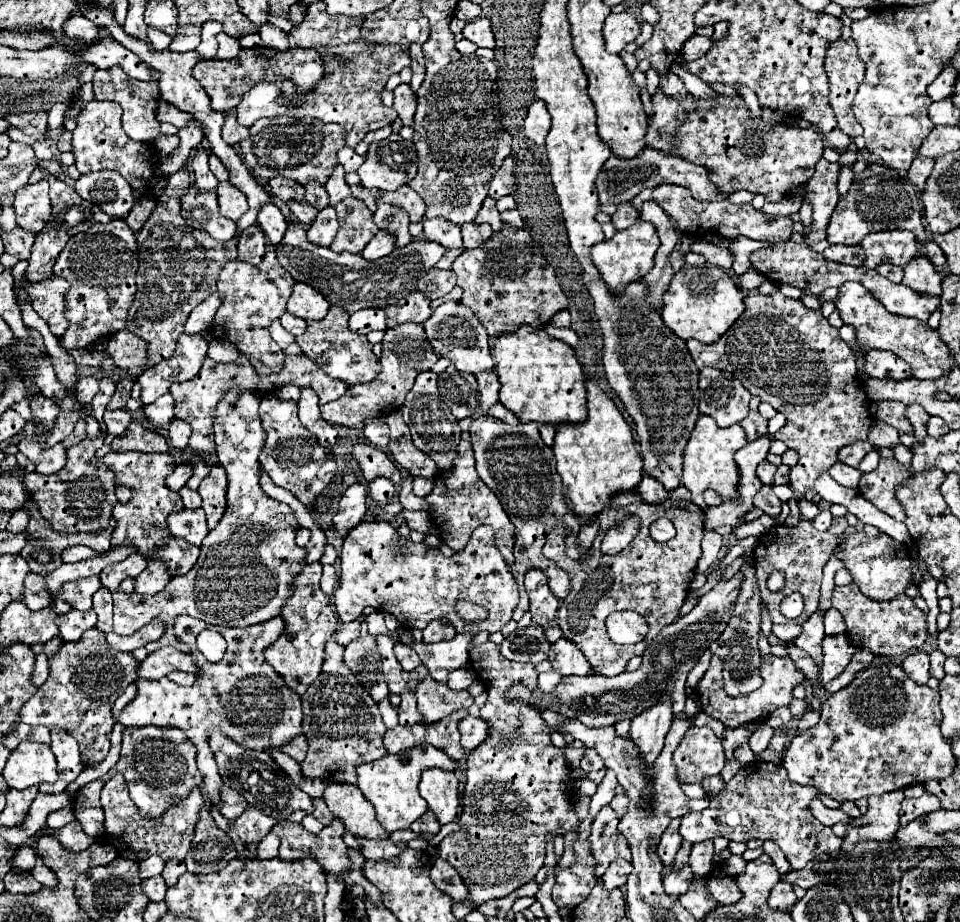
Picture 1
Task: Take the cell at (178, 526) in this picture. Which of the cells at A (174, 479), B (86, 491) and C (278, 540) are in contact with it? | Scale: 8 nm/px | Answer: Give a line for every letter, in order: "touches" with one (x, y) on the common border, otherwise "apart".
A: apart
B: apart
C: touches (204, 538)

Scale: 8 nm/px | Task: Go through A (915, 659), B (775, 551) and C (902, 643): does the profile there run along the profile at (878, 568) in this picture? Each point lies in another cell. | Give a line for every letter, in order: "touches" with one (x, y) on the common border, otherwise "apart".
A: apart
B: touches (841, 539)
C: touches (874, 599)

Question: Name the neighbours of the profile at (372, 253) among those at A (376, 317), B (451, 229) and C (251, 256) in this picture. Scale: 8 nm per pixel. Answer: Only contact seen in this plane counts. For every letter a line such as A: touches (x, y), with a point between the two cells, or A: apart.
A: apart
B: apart
C: apart

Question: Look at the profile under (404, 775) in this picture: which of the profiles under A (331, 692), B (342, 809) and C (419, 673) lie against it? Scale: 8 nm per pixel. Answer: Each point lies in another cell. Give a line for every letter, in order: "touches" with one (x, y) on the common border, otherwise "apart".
A: touches (365, 763)
B: touches (373, 808)
C: apart

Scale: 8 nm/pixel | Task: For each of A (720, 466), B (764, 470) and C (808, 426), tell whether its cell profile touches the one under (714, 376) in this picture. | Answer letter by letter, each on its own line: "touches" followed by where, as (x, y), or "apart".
A: touches (717, 423)
B: apart
C: touches (732, 375)

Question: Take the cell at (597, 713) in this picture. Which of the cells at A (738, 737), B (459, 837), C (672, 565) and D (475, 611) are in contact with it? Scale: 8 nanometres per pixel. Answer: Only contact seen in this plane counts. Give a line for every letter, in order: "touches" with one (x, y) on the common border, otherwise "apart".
A: apart
B: touches (518, 700)
C: touches (607, 675)
D: apart

